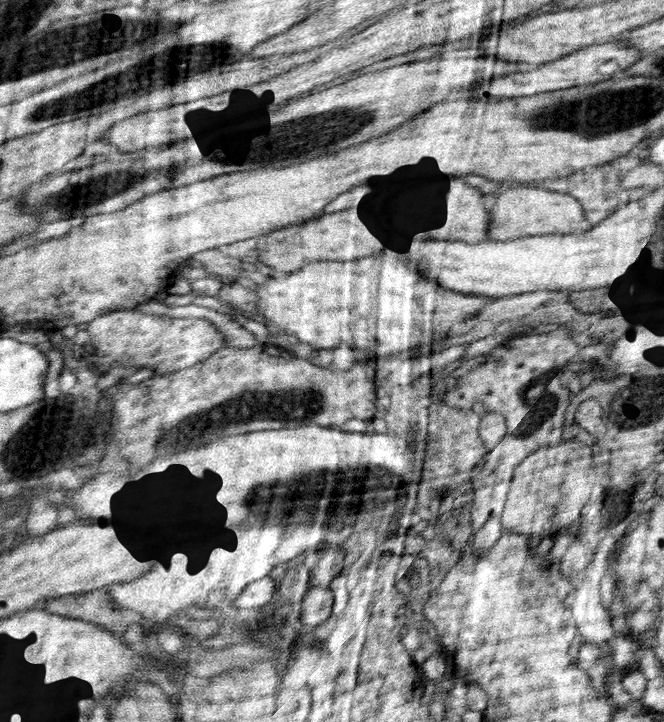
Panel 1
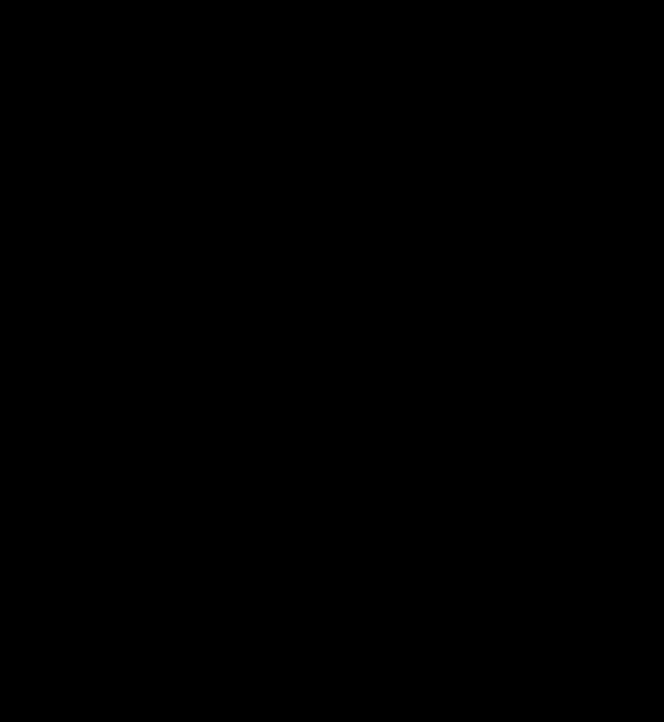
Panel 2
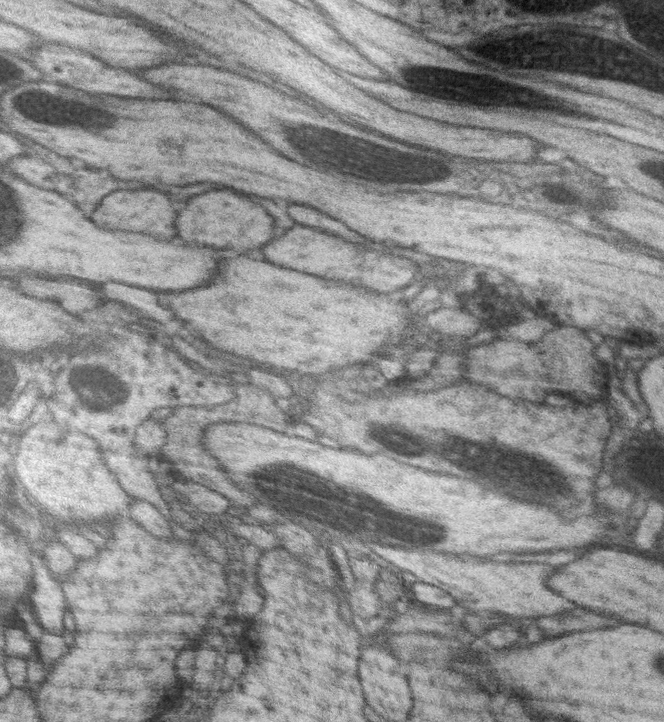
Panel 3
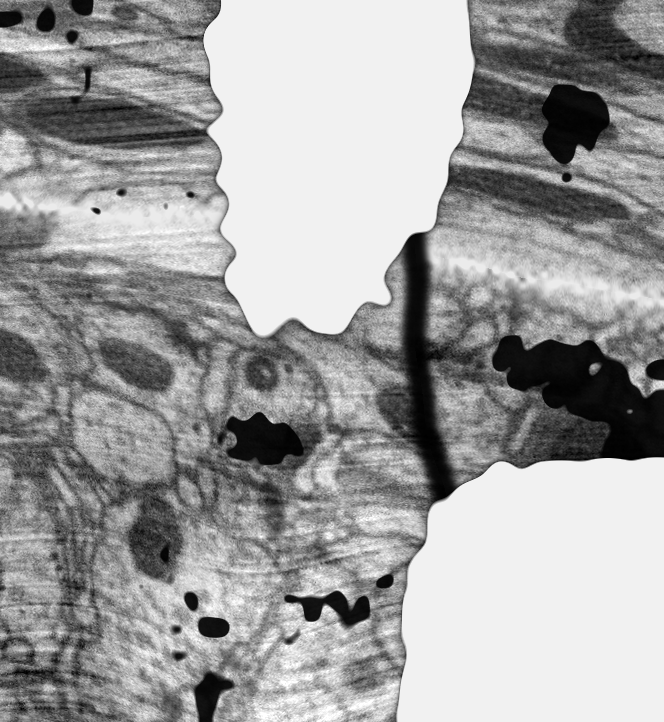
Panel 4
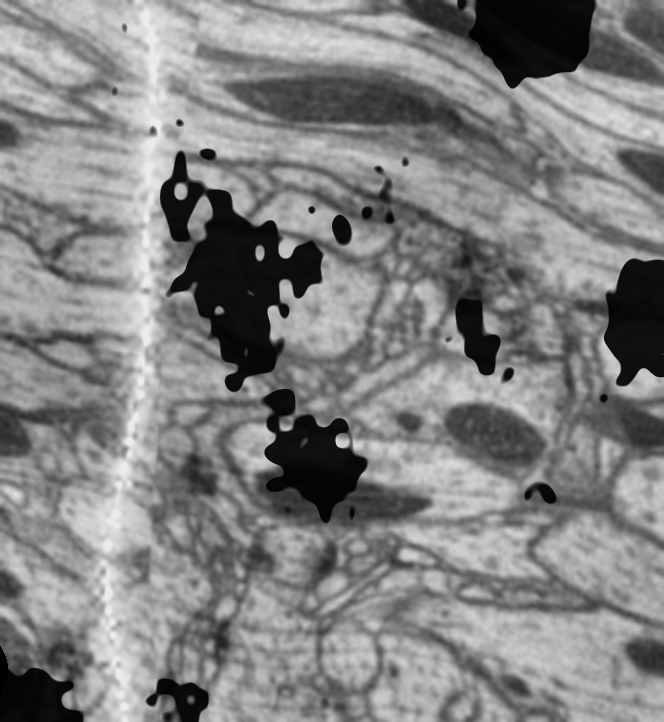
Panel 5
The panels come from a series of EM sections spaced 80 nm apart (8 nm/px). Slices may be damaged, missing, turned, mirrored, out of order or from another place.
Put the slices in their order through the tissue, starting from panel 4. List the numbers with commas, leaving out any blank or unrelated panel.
4, 1, 3, 5

